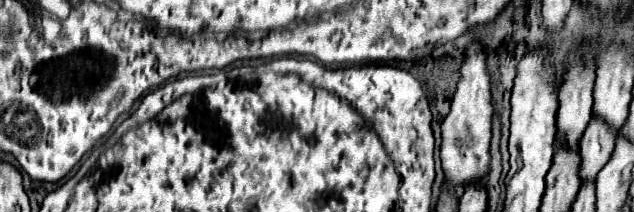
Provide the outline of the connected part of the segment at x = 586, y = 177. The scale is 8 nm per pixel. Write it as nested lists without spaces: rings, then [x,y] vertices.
[[[596,119],[588,123],[588,131],[584,131],[584,139],[580,141],[580,169],[578,177],[582,183],[594,181],[598,171],[610,161],[614,151],[614,137],[616,131],[604,131]]]

